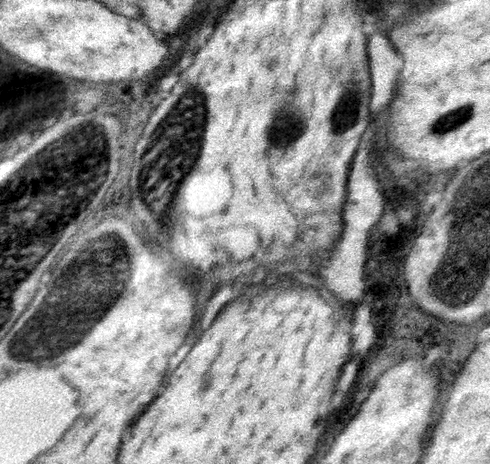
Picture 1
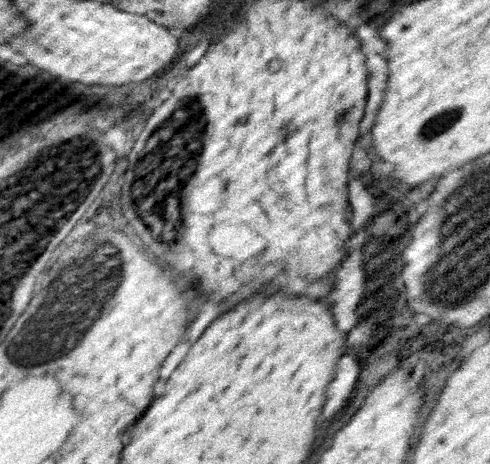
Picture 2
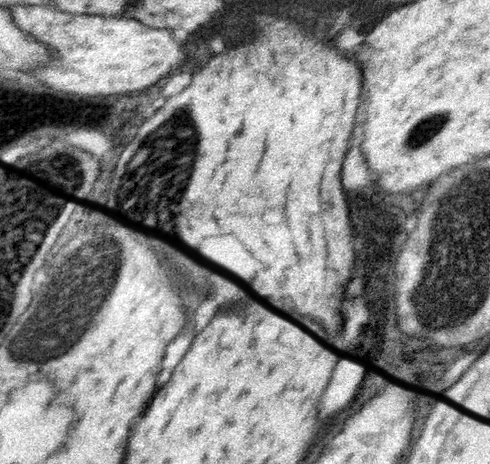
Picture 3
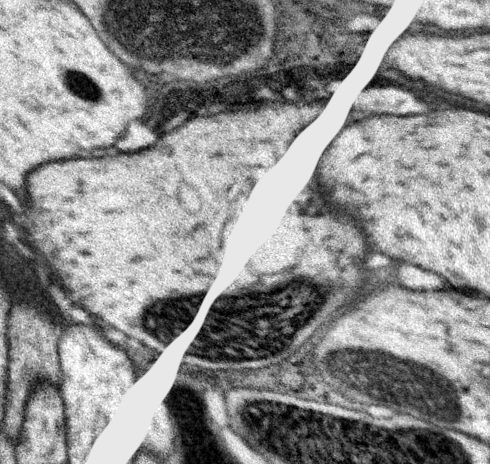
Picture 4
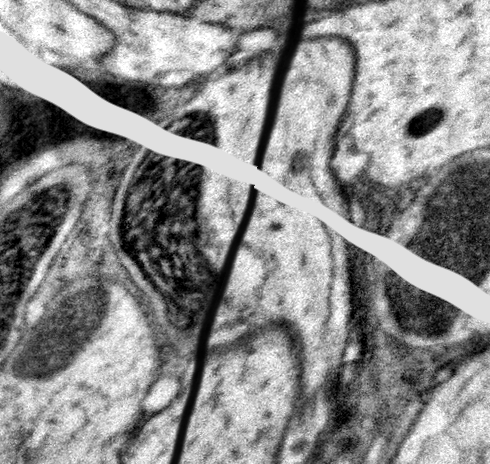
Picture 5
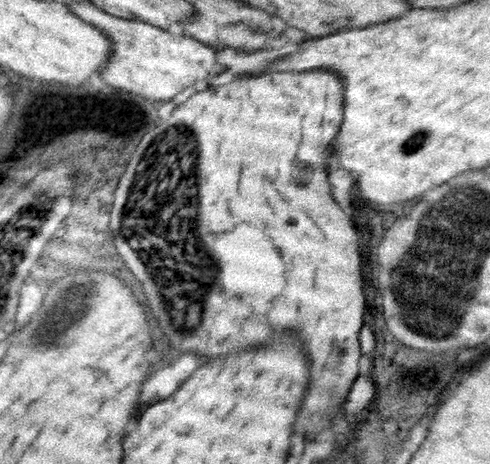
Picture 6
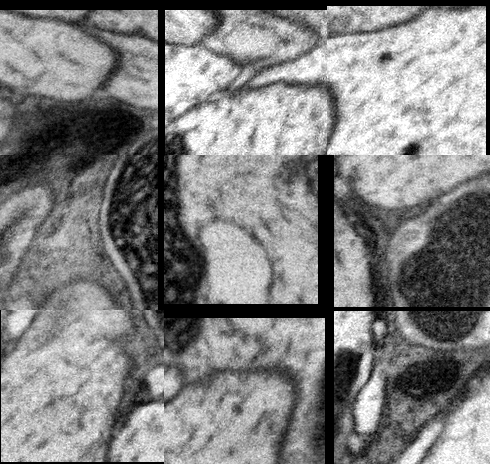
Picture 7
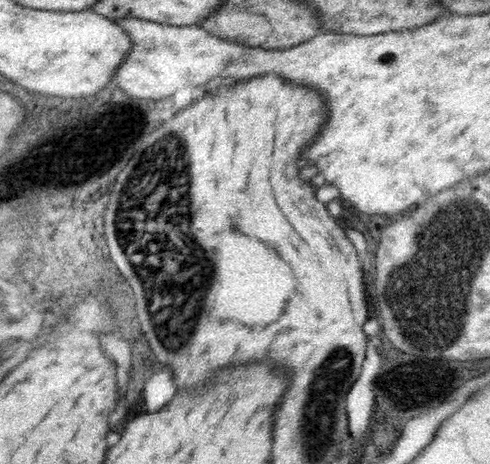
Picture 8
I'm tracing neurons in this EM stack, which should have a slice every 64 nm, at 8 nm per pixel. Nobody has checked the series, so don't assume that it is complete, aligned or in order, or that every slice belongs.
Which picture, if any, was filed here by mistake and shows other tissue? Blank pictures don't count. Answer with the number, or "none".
none

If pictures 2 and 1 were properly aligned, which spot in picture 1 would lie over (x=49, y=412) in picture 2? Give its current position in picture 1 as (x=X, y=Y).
(x=44, y=407)

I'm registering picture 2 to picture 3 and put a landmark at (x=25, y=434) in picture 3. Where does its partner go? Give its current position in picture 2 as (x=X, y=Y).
(x=22, y=436)

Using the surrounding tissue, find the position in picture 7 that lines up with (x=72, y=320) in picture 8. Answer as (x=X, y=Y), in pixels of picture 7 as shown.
(x=64, y=315)

